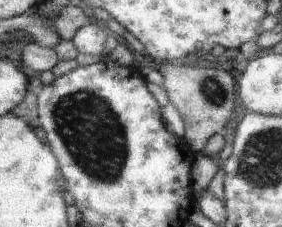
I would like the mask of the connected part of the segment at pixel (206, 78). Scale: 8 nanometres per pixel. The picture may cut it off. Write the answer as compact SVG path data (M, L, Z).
M166 61L154 65L164 78L161 87L166 90L169 103L174 104L180 116L182 116L185 128L184 139L189 143L189 146L193 146L196 154L202 152L204 146L210 140L210 136L222 132L222 128L228 124L228 120L234 114L234 98L236 98L234 86L236 86L236 82L232 78L232 73L226 72L225 69L203 68L202 66L174 66L174 64Z

